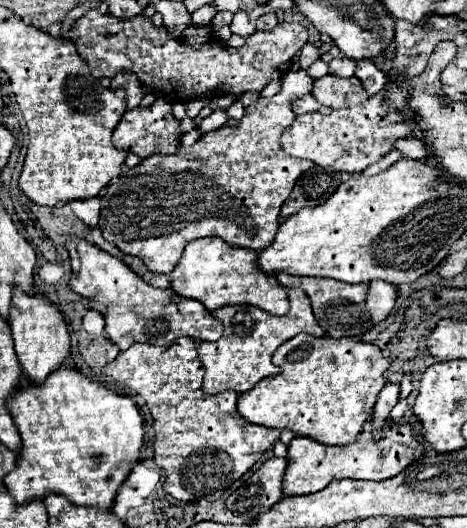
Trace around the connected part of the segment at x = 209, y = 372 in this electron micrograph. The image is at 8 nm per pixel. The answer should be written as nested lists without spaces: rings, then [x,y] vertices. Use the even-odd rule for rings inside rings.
[[[297,287],[289,289],[289,301],[291,301],[291,309],[287,315],[281,317],[269,315],[257,307],[221,307],[215,311],[215,317],[223,323],[225,331],[223,337],[215,343],[211,341],[199,343],[199,357],[205,367],[201,389],[205,393],[221,393],[227,389],[245,393],[257,381],[279,373],[279,367],[271,365],[271,355],[281,343],[295,337],[297,333],[311,333],[315,337],[325,335],[325,331],[319,327],[319,323],[313,317],[309,297],[305,295],[303,289]]]

